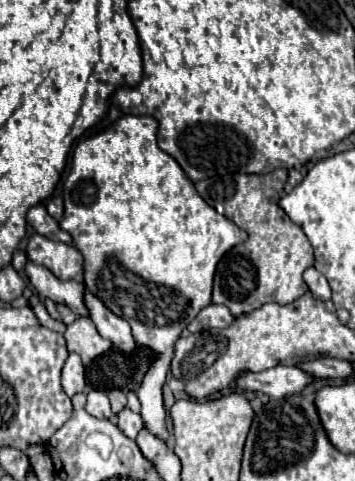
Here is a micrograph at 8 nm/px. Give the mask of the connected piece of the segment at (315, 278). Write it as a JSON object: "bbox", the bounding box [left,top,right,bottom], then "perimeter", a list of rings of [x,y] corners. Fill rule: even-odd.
{"bbox":[303,268,331,300],"perimeter":[[[307,268],[305,274],[303,274],[303,280],[307,282],[311,294],[313,294],[317,300],[329,300],[329,298],[331,298],[329,282],[327,282],[325,276],[319,274],[315,268]]]}

